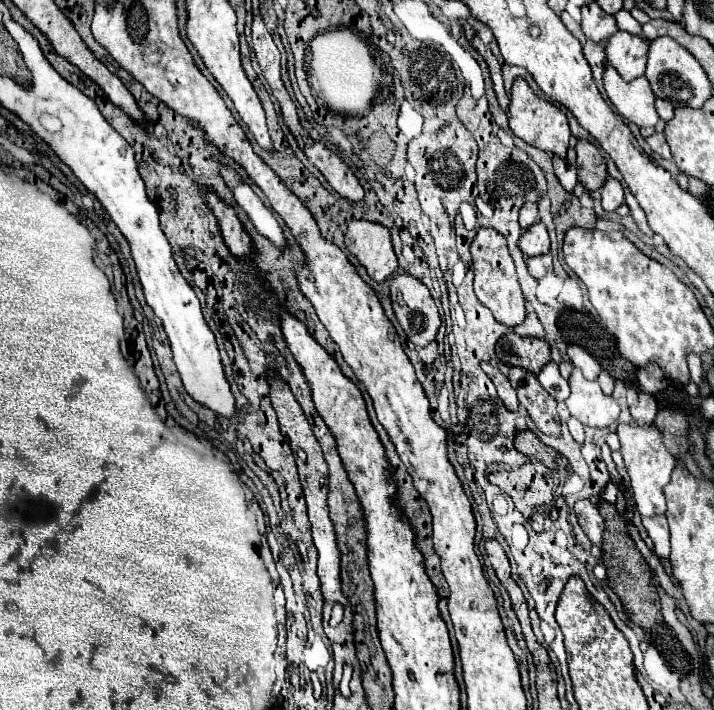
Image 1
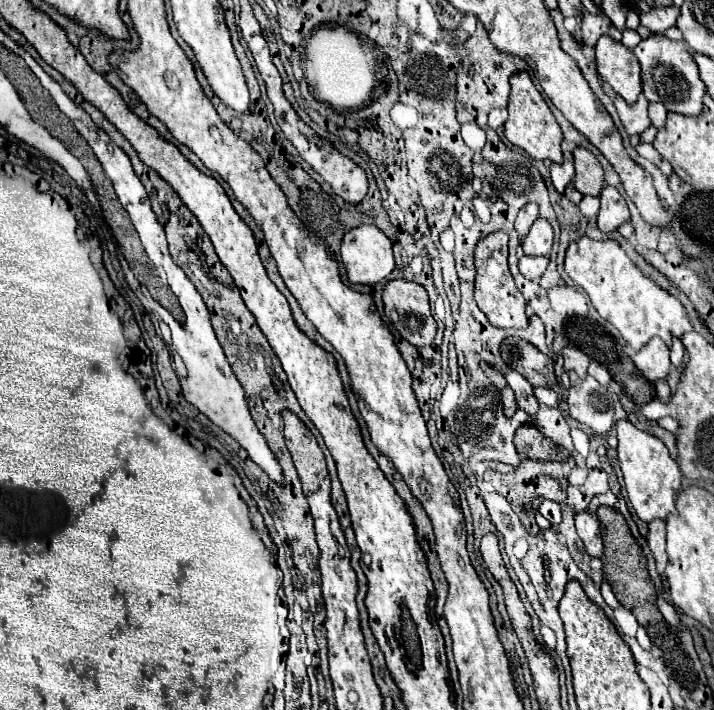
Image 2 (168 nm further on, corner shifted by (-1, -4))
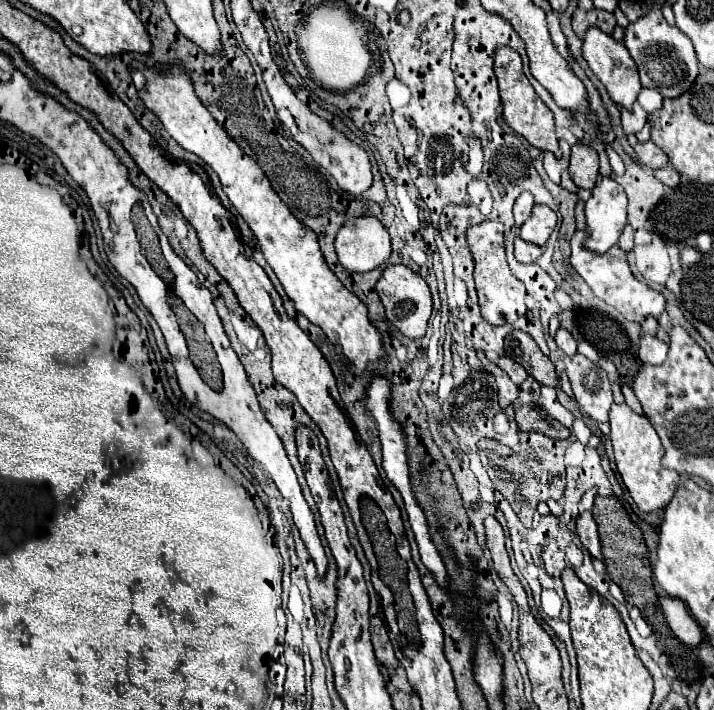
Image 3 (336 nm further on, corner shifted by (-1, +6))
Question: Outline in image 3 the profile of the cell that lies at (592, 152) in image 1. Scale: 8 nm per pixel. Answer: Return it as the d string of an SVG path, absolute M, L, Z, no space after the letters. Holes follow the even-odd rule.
M574 144L568 174L578 188L592 190L598 180L598 154L590 146Z

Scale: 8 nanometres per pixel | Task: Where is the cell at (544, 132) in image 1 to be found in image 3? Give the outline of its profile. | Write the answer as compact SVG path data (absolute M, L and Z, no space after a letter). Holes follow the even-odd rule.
M498 46L496 54L494 54L494 72L498 78L500 98L502 98L502 106L504 106L504 120L508 122L508 126L516 134L524 136L534 148L544 150L544 152L552 152L558 158L560 146L558 146L558 138L554 132L554 116L552 116L550 108L538 98L532 84L524 76L520 54L508 46Z

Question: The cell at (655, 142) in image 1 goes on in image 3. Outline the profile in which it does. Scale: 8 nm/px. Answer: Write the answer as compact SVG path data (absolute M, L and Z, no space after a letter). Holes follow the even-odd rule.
M638 142L638 144L634 146L634 150L636 150L640 162L642 162L644 166L652 168L652 170L662 168L664 164L668 164L668 156L666 156L654 142L644 142L644 144Z

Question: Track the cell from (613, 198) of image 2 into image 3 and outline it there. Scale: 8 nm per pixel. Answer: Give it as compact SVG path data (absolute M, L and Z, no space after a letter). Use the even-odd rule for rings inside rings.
M600 176L584 208L588 232L584 248L596 254L604 254L612 248L626 226L626 206L628 200L624 188L612 178Z

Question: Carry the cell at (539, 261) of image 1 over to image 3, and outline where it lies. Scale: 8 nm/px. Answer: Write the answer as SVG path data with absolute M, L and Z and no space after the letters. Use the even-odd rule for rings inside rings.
M516 238L514 240L514 256L518 262L524 262L524 264L530 264L530 262L536 262L536 258L542 254L542 248L540 246L532 246L530 242L524 242L522 238Z

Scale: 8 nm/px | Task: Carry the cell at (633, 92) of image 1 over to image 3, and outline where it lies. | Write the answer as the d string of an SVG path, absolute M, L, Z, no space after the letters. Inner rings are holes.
M634 102L632 112L622 110L622 130L624 130L624 134L630 136L630 134L640 132L644 128L644 124L646 124L646 116L648 116L646 110L638 102Z

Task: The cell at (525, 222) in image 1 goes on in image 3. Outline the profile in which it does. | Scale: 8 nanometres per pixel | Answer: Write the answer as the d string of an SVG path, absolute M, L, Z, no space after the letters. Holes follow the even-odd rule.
M522 192L516 198L516 202L514 202L514 220L516 220L516 226L522 226L530 218L532 206L534 206L534 198L532 198L530 192Z

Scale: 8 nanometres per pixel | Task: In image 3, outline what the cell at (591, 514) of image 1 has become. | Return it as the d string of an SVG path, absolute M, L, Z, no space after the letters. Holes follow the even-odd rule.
M590 512L580 514L578 522L576 522L576 532L578 538L582 542L582 546L588 550L588 554L596 560L602 560L602 552L600 552L600 538L598 538L598 530L596 530L596 522L592 518Z

